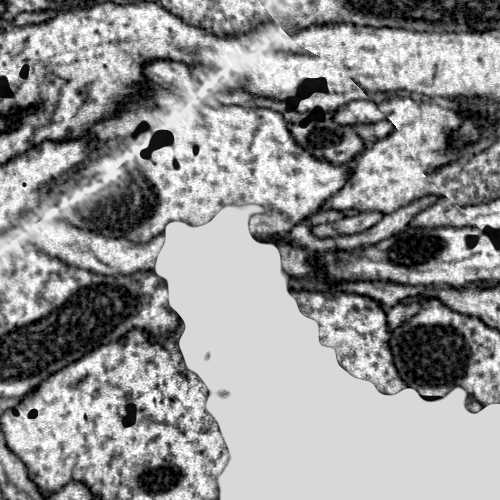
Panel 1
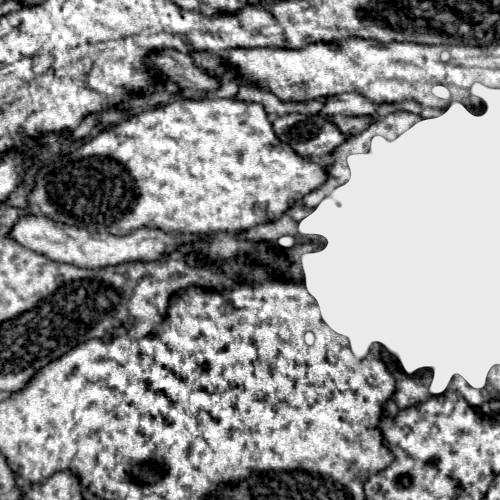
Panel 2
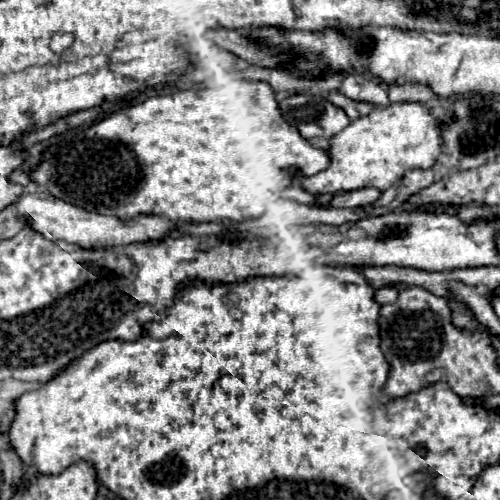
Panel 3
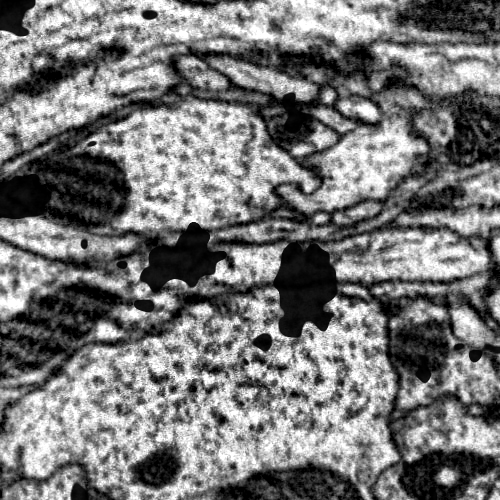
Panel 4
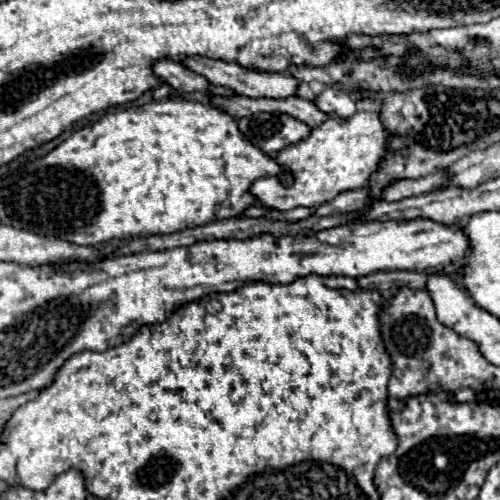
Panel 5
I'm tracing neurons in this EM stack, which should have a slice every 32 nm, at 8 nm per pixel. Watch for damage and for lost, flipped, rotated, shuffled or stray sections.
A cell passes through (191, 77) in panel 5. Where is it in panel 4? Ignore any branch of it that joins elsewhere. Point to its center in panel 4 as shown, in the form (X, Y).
(201, 75)

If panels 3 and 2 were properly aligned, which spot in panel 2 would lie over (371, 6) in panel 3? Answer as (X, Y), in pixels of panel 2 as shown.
(355, 21)

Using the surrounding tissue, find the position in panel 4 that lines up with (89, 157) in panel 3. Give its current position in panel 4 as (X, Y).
(78, 176)

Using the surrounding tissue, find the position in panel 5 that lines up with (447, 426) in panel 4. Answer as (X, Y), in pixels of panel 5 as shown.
(439, 412)

